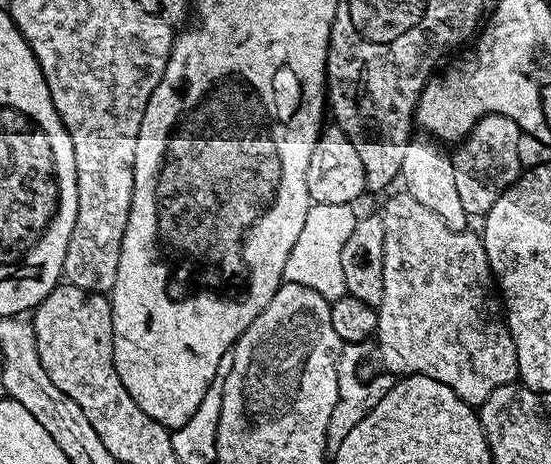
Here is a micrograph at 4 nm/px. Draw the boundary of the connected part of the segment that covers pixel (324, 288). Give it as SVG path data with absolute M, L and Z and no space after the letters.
M312 204L309 207L302 234L298 234L298 242L294 242L290 258L286 258L284 280L287 283L310 286L310 290L318 290L318 294L330 302L346 294L346 277L342 274L342 246L346 246L346 238L354 234L358 219L356 210L351 204Z

